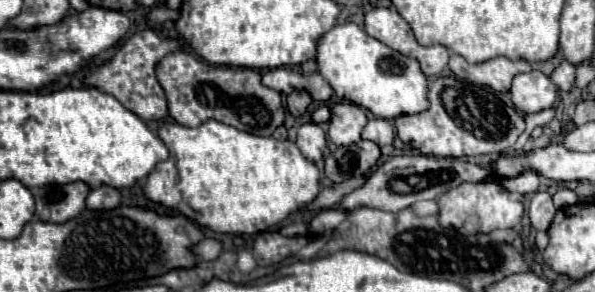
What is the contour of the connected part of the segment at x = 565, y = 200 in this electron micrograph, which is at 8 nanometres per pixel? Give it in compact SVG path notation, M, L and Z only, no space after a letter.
M561 188L561 190L557 190L553 194L553 204L555 204L557 210L565 208L565 206L571 206L575 202L577 202L577 194L573 190L569 190L569 188Z

